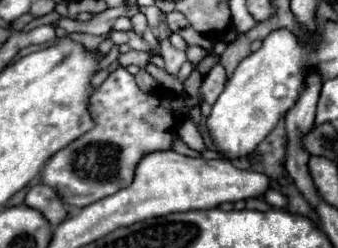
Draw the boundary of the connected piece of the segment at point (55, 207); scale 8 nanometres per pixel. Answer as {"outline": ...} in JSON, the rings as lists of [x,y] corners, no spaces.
{"outline":[[[43,183],[27,191],[25,205],[31,209],[37,209],[51,225],[59,225],[67,215],[67,209],[63,207],[63,201],[57,197],[57,193]]]}

